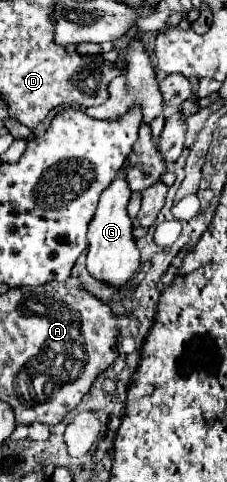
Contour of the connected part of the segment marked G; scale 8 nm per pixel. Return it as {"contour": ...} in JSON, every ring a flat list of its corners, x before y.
{"contour":[[126,160,116,178,110,182,110,186,102,192,98,210,88,224,88,272,96,276,98,280,110,282,114,286,124,286,132,274,140,268,140,250,136,246,136,240,132,236,132,220,128,216,128,200,130,200,130,186,126,180,126,166,130,162]]}

